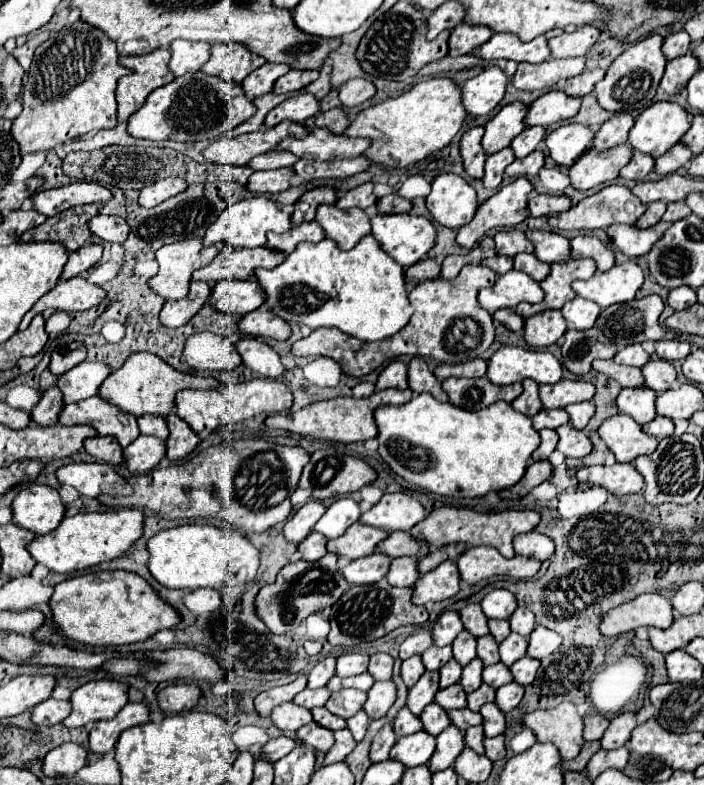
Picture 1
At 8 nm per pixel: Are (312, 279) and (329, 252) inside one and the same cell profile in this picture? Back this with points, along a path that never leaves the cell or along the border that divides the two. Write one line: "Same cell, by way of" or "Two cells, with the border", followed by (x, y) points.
Same cell, by way of (315, 265)

